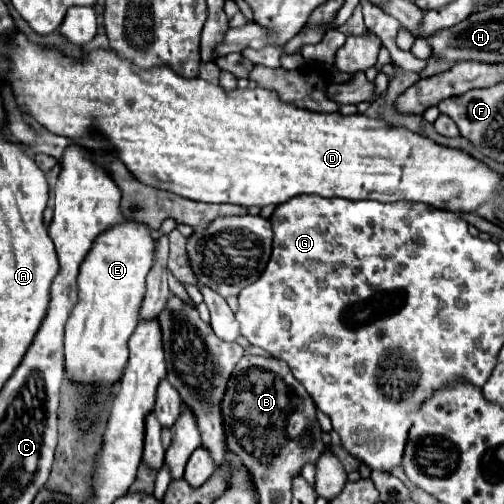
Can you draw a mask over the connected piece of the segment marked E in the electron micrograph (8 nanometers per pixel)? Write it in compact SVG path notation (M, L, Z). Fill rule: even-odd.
M123 219L109 231L103 231L91 251L87 253L85 261L81 263L79 271L79 301L71 311L65 327L65 369L67 375L83 385L97 385L97 387L111 387L121 379L125 369L129 351L127 341L133 335L139 323L139 307L145 297L145 277L153 267L155 259L155 241L151 237L151 227L143 227L143 223L131 223L131 219Z

